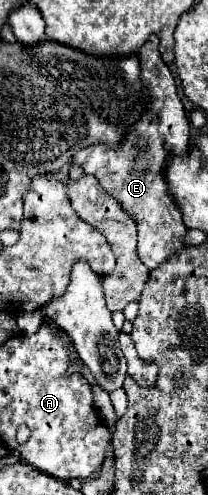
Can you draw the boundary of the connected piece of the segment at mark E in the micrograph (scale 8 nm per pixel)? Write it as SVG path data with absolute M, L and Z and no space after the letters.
M151 35L147 43L139 49L139 65L143 77L141 81L149 89L151 101L145 105L133 129L127 131L119 147L111 147L107 143L93 143L81 149L73 161L79 163L87 175L93 175L103 191L119 201L123 211L137 223L137 255L149 269L155 269L163 263L163 259L169 259L173 253L185 247L183 237L187 233L187 227L183 223L179 207L175 205L173 195L169 193L163 173L167 161L173 155L187 153L191 125L177 95L175 77L161 59L157 35Z

